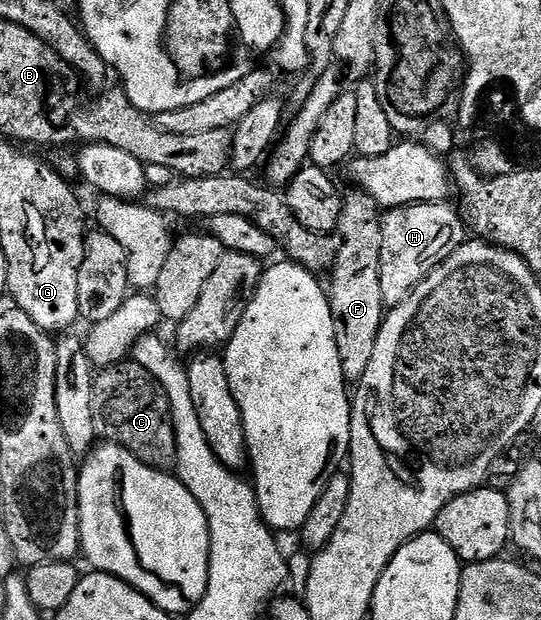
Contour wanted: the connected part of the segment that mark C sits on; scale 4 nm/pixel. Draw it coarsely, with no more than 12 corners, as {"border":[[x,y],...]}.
{"border":[[138,362],[95,374],[94,423],[151,469],[171,470],[170,399]]}

